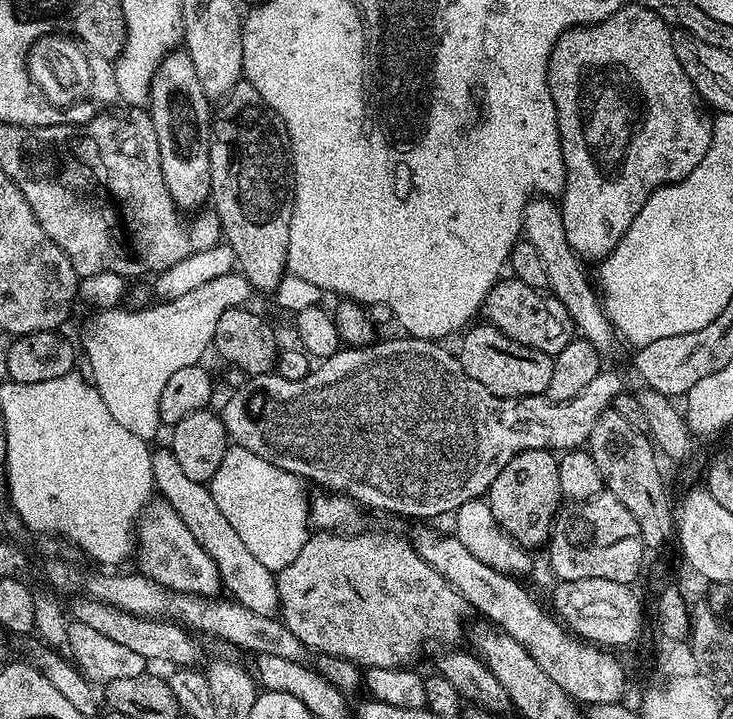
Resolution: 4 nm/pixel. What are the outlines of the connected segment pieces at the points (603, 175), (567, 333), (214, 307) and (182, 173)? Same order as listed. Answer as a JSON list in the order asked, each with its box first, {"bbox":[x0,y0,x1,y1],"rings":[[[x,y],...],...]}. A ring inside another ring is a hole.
[{"bbox":[548,2,712,262],"rings":[[[628,2],[613,16],[603,20],[601,24],[585,24],[568,29],[558,38],[558,42],[550,54],[548,85],[550,94],[554,98],[554,110],[558,118],[560,145],[564,159],[564,191],[558,207],[562,222],[565,223],[566,238],[569,239],[569,244],[577,256],[585,261],[599,262],[610,255],[634,222],[638,210],[642,210],[646,198],[650,198],[652,192],[665,188],[667,184],[677,184],[680,180],[687,180],[689,174],[694,172],[706,158],[706,150],[712,147],[712,120],[710,115],[708,116],[709,109],[696,93],[696,88],[690,82],[686,70],[682,70],[682,62],[678,62],[672,34],[673,29],[662,17],[654,14],[654,10],[650,10],[638,2]]]},{"bbox":[483,278,577,358],"rings":[[[501,278],[484,299],[483,319],[506,334],[506,338],[555,358],[562,350],[566,350],[566,346],[570,346],[577,329],[559,298],[551,294],[544,297],[544,294],[541,289],[526,286],[526,282],[521,280]]]},{"bbox":[84,271,257,442],"rings":[[[231,271],[211,279],[210,282],[202,283],[181,298],[162,300],[160,304],[138,309],[122,310],[123,308],[117,306],[95,313],[96,316],[90,324],[90,333],[84,338],[84,346],[92,372],[91,379],[102,395],[111,417],[135,436],[149,442],[155,441],[159,430],[162,430],[159,416],[160,395],[171,375],[186,366],[200,364],[203,361],[202,356],[211,349],[214,329],[227,308],[251,307],[257,296],[256,289],[250,286],[245,276]]]},{"bbox":[148,50,212,210],"rings":[[[173,50],[160,63],[152,79],[148,95],[152,125],[157,131],[159,149],[162,150],[162,178],[177,208],[200,210],[209,203],[212,195],[210,182],[210,101],[198,82],[194,62],[187,51]]]}]

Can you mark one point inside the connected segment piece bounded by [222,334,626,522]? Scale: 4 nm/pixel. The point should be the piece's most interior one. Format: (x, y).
(397, 425)

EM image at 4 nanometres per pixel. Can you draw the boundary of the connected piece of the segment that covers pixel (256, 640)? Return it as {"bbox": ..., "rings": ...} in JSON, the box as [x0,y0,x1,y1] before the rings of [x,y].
{"bbox":[84,576,306,661],"rings":[[[88,576],[84,580],[84,588],[93,600],[114,606],[123,612],[141,616],[144,620],[172,621],[187,626],[193,633],[205,632],[208,636],[217,636],[236,648],[246,648],[251,654],[274,654],[278,658],[303,661],[306,649],[294,634],[285,627],[283,621],[276,616],[254,614],[254,610],[246,610],[231,598],[205,598],[195,596],[192,592],[172,592],[166,586],[154,582],[148,576]]]}

